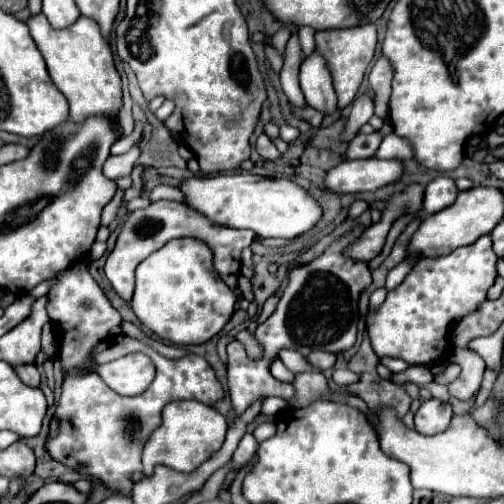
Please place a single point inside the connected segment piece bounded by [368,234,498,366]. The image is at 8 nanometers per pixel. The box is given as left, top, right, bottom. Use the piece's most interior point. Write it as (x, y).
(413, 323)

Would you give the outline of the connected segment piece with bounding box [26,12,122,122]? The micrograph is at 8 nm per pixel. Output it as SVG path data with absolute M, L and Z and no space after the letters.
M40 12L26 20L30 34L42 52L50 78L58 86L58 90L66 96L70 104L70 118L74 122L82 122L92 114L116 116L122 106L122 88L120 74L114 66L112 50L100 34L100 28L94 20L80 16L70 28L56 30L50 28L46 16Z

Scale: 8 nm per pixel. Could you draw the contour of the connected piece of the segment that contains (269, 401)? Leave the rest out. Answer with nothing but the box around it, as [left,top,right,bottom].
[260,398,286,414]

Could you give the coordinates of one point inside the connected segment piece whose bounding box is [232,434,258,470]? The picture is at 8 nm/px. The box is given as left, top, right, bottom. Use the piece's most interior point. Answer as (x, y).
(247, 447)

